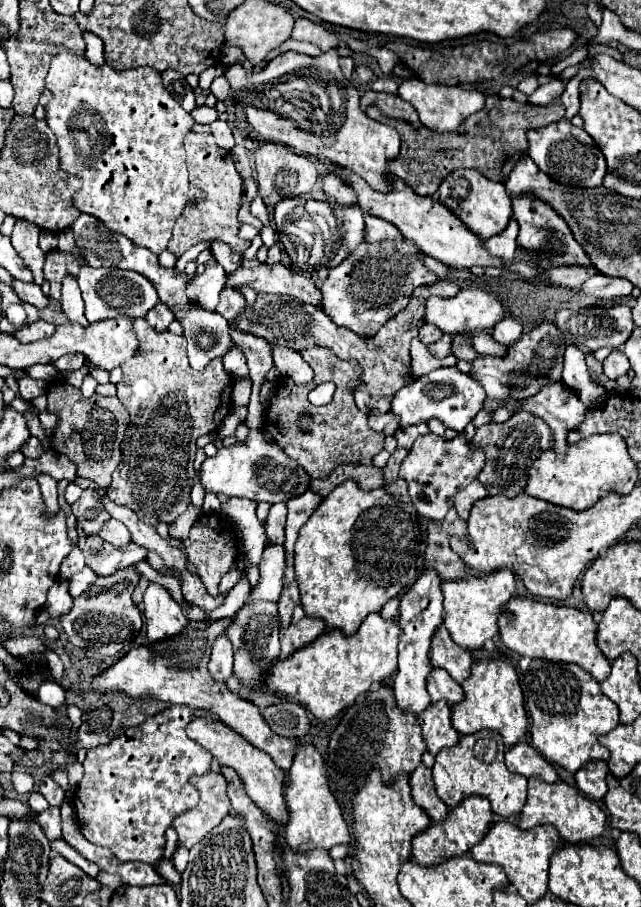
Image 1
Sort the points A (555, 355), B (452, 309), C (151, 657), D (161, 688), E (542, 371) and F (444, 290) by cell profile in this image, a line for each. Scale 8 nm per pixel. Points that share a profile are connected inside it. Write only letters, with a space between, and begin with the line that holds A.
A E
B
C D
F

